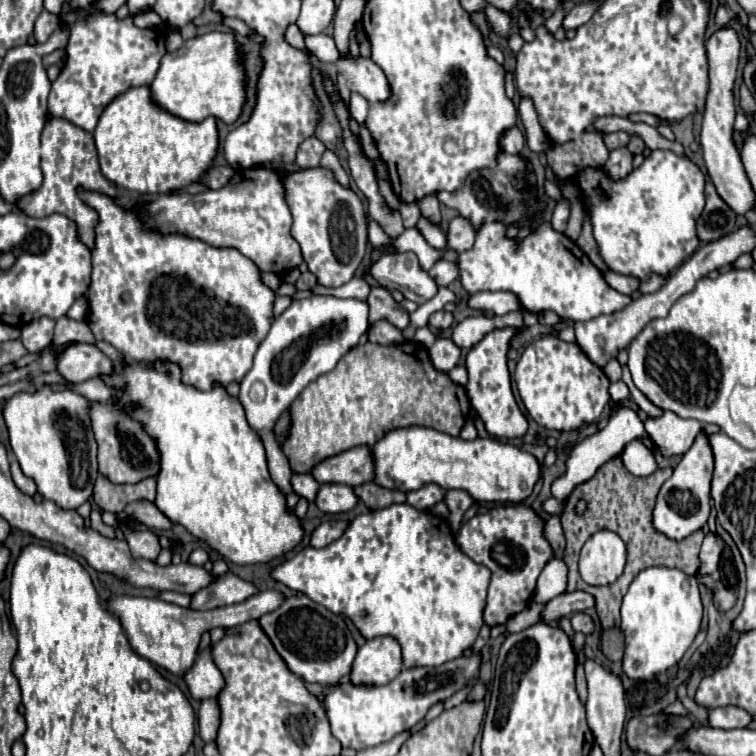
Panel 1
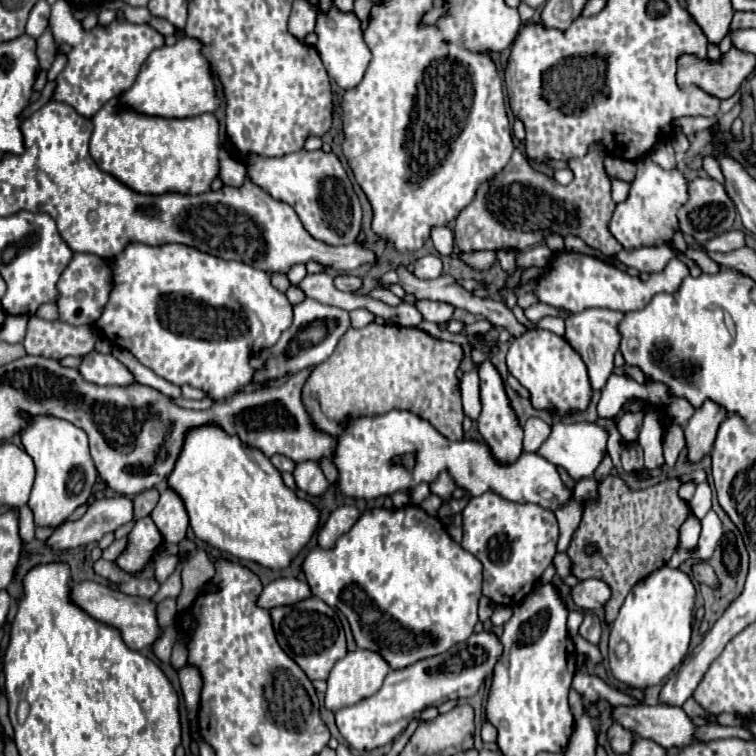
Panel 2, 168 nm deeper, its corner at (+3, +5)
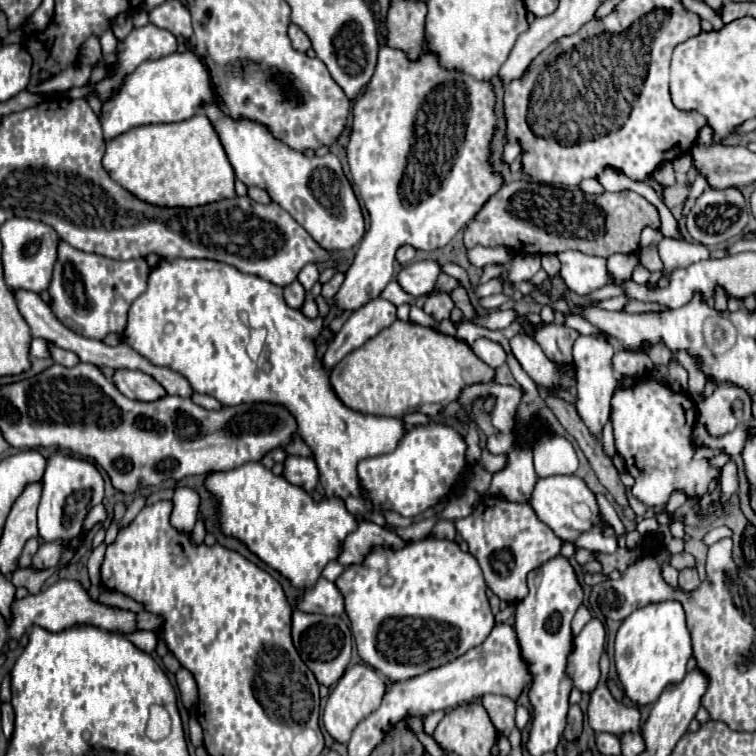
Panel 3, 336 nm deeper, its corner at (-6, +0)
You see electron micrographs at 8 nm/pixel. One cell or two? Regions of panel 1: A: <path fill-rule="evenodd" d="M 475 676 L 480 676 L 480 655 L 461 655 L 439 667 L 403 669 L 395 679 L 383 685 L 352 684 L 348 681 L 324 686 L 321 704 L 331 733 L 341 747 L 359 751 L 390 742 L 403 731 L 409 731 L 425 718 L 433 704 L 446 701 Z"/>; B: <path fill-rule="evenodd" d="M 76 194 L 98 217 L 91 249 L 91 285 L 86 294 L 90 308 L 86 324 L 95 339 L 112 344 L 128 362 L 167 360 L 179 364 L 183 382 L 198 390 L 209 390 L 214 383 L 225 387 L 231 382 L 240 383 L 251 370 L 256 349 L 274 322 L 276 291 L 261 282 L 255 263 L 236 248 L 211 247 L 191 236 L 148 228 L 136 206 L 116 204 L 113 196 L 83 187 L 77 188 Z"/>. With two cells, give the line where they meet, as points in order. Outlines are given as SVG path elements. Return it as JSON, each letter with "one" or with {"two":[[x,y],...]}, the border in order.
{"A":"one","B":"one"}

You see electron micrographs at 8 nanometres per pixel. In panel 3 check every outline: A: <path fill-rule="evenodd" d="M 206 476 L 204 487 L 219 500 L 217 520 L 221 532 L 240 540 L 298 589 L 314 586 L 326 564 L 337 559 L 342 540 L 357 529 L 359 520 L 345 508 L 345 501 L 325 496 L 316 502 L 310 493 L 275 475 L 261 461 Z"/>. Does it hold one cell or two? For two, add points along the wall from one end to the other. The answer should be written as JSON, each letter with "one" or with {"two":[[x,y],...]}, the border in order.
{"A":"one"}

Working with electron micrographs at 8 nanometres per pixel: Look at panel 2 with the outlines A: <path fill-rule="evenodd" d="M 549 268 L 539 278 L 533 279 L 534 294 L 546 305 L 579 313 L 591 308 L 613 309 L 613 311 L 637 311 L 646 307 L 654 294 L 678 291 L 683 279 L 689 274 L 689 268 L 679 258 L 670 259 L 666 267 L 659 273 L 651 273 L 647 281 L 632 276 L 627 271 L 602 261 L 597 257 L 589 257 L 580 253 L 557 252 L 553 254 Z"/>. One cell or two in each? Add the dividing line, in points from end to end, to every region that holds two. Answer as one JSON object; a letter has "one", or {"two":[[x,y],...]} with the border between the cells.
{"A":"one"}

